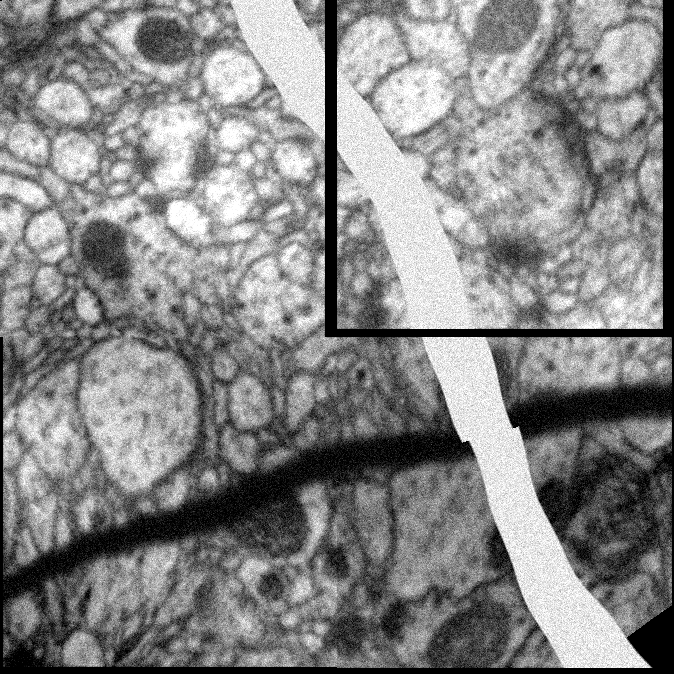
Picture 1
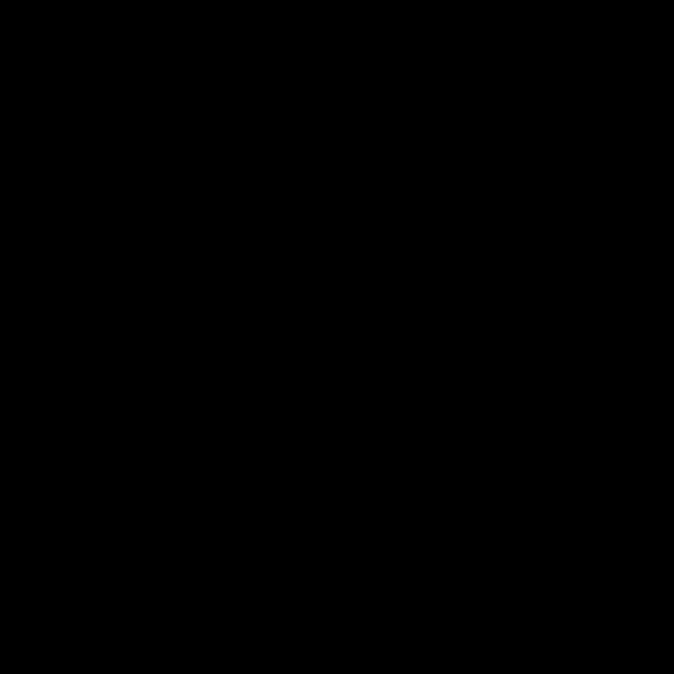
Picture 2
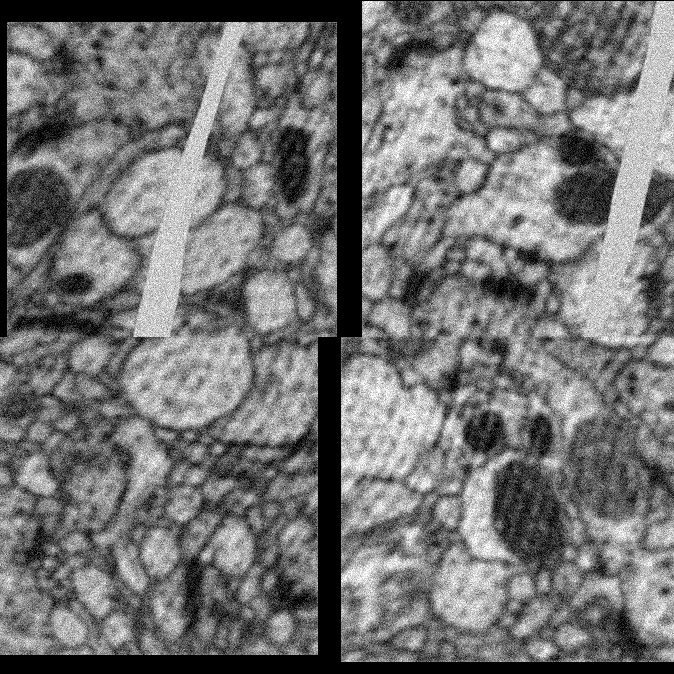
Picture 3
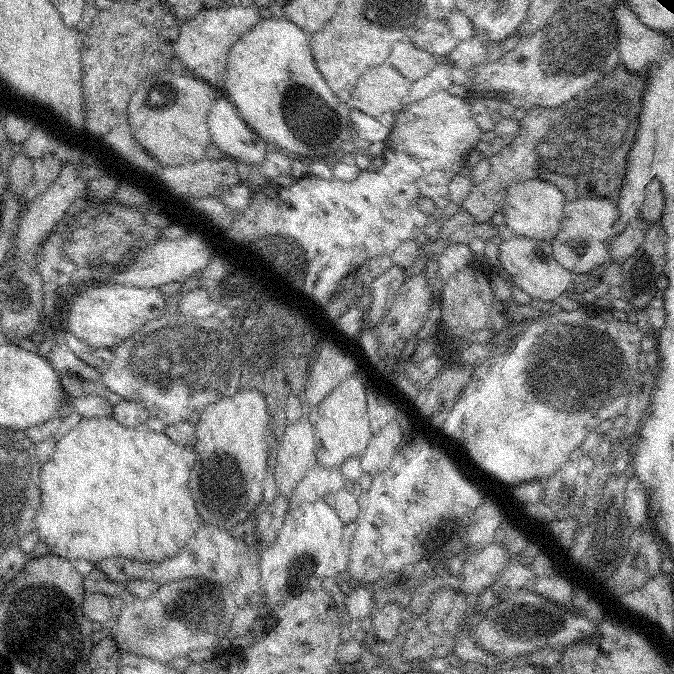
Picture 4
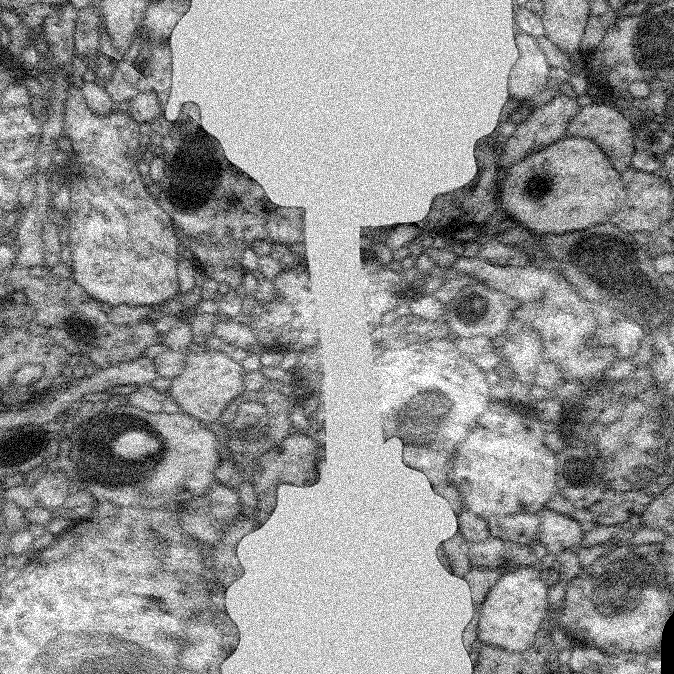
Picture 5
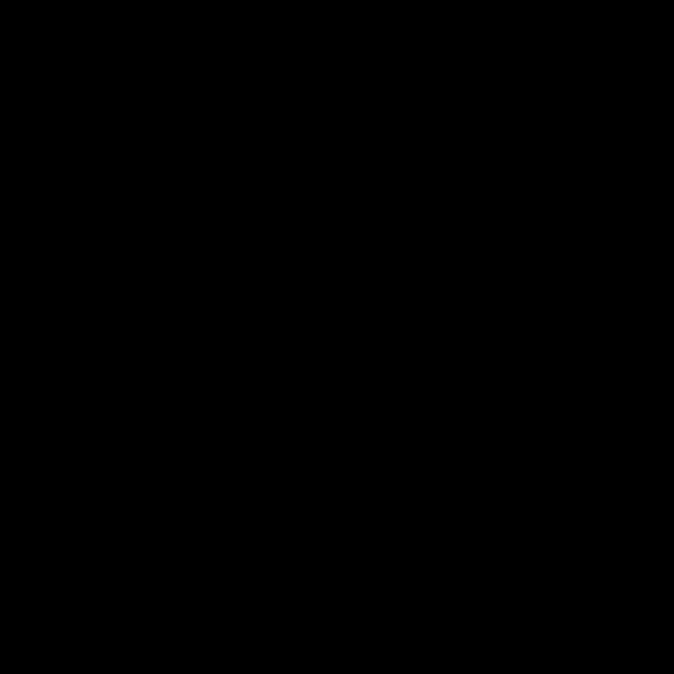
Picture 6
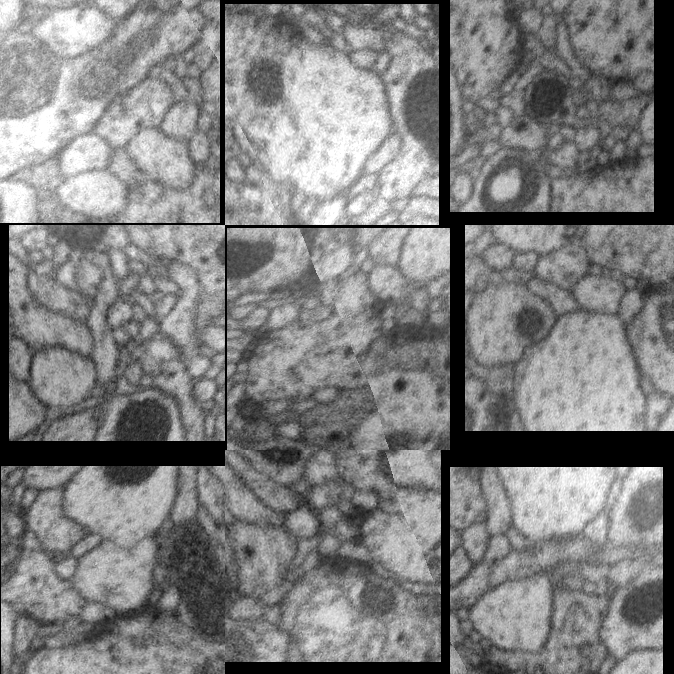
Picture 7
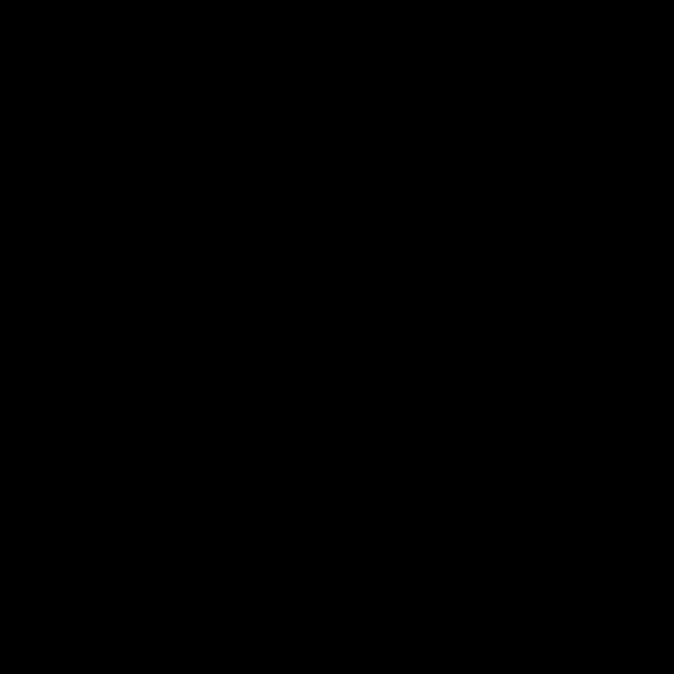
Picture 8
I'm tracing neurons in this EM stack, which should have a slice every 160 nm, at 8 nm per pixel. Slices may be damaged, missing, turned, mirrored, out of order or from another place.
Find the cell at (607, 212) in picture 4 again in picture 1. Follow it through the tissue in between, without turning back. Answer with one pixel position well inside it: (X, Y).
(29, 142)

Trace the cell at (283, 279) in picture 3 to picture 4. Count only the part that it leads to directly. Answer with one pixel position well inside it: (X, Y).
(381, 90)

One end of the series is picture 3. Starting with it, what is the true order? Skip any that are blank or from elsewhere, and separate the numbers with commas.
3, 1, 5, 7, 4

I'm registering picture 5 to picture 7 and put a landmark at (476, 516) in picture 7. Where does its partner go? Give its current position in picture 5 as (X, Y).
(461, 511)

